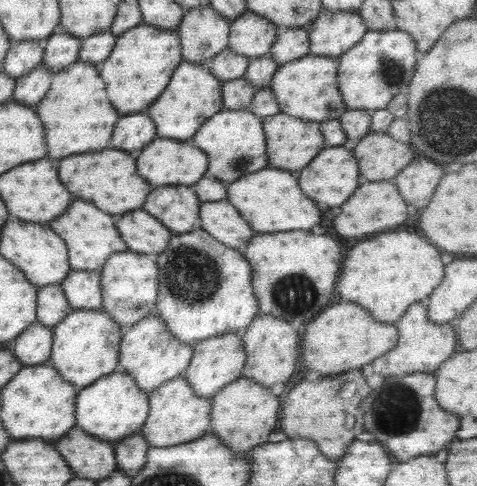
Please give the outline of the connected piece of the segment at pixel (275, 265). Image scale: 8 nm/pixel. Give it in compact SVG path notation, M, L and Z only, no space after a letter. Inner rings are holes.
M280 232L280 234L258 234L250 239L244 247L243 255L252 264L252 288L258 301L258 316L272 315L282 320L287 320L298 331L299 336L306 330L306 324L310 324L322 310L326 310L328 302L334 296L336 280L340 274L342 264L342 252L340 244L324 234L312 234L312 232Z

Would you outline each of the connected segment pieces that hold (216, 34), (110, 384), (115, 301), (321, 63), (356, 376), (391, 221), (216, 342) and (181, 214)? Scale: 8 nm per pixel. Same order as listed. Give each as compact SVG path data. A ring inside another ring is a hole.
M210 6L184 12L176 28L186 62L207 65L217 54L228 48L231 21Z
M114 371L113 374L108 374L106 377L100 378L97 382L84 387L77 393L74 408L76 427L100 440L105 440L113 444L126 437L140 433L143 424L146 422L146 419L148 419L148 413L150 413L149 396L152 393L150 391L143 391L136 385L136 382L126 374L118 373L119 372Z
M126 250L111 254L104 263L101 274L102 306L100 310L110 315L115 323L126 330L152 314L158 298L159 270L156 256Z
M306 55L298 60L279 65L268 88L274 93L280 113L305 121L339 120L349 109L342 100L337 83L336 58Z
M354 369L324 378L320 382L304 380L296 384L282 402L280 430L290 439L305 438L314 441L326 458L338 463L356 436L365 431L362 426L362 402L372 394L372 388L362 375L360 369Z
M361 181L354 194L340 206L340 214L334 218L334 228L344 238L358 238L364 234L384 232L408 220L408 204L404 202L393 181Z
M224 333L193 345L192 359L183 377L198 396L212 398L221 388L241 378L244 365L246 365L246 352L243 350L240 334Z
M184 185L151 190L142 206L174 235L186 234L198 227L200 207L196 191Z

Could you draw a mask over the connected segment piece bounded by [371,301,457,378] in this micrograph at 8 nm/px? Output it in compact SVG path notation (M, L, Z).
M426 302L414 303L395 322L399 330L398 342L387 354L371 364L373 373L384 378L398 377L414 373L431 373L455 354L457 332L453 323L436 324L429 319Z

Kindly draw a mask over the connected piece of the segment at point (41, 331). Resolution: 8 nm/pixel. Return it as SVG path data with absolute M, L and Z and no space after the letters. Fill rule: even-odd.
M32 323L16 338L14 358L24 367L48 363L53 341L53 327Z

